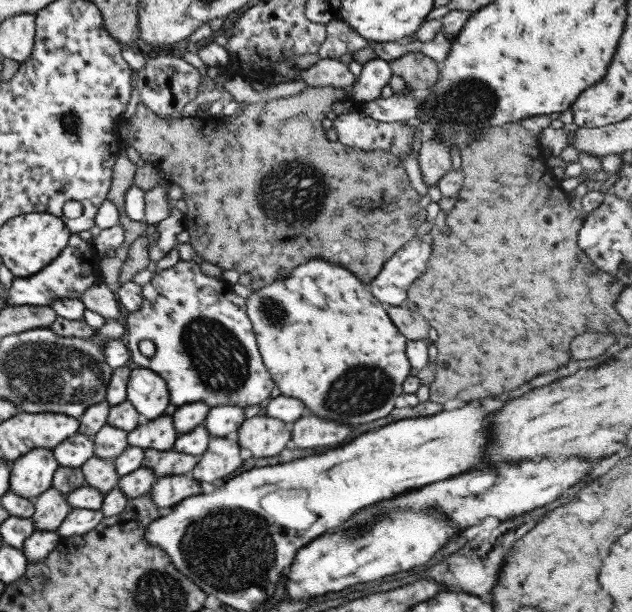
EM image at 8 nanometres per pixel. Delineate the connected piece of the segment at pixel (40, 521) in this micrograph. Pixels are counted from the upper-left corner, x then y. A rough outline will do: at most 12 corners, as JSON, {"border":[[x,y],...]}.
{"border":[[53,487],[32,501],[36,530],[56,532],[69,514],[64,494]]}

